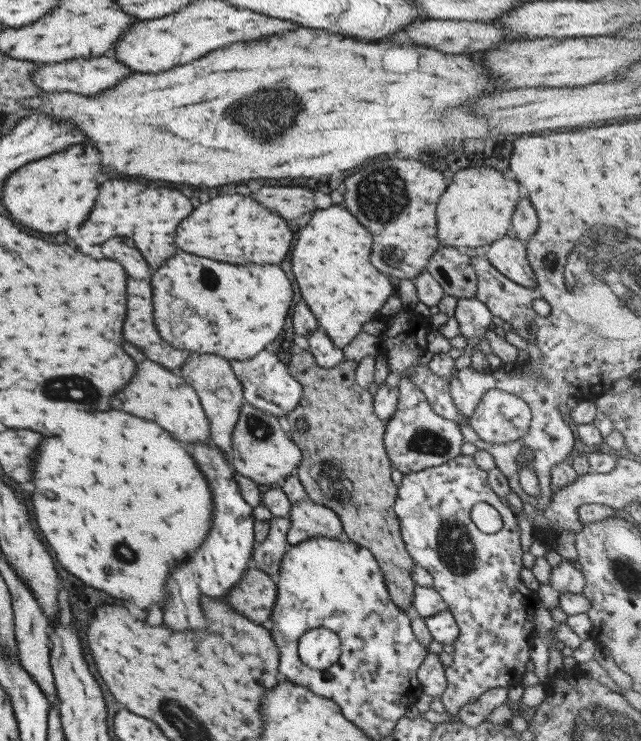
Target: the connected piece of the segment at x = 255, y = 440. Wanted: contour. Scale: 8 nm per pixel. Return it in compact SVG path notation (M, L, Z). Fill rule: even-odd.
M248 404L241 407L240 418L238 418L234 430L232 431L231 448L232 457L230 461L233 463L235 472L246 476L246 478L251 478L264 488L274 486L281 478L295 473L302 458L301 449L299 446L296 446L295 442L292 442L292 439L288 437L284 429L280 427L277 416Z

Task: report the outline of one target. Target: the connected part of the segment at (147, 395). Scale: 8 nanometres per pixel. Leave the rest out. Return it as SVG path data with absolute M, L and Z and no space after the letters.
M122 342L122 344L124 344L124 352L128 352L128 356L136 362L136 372L134 372L134 378L130 380L130 386L126 386L124 390L112 396L112 408L124 410L140 418L148 416L148 420L160 424L178 440L184 440L184 442L200 440L200 442L210 443L211 424L194 388L177 371L148 360L138 348L134 348L128 342Z

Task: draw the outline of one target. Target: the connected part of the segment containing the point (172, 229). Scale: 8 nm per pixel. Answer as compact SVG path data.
M108 180L100 184L96 204L88 220L80 226L80 238L86 244L102 244L112 236L128 236L142 252L146 262L156 270L176 254L176 226L192 212L190 200L172 188L152 188L130 180Z

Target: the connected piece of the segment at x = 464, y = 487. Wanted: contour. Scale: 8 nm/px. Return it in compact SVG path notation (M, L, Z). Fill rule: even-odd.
M460 454L440 466L403 475L395 498L395 514L406 550L418 566L434 577L433 587L441 594L459 628L458 638L453 644L453 662L445 667L447 687L438 698L444 704L445 712L452 715L457 715L459 708L482 696L491 687L522 683L536 634L535 610L543 604L537 591L528 589L520 576L523 552L517 512L508 502L488 502L492 494L494 491L488 482L484 482L484 470L476 465L474 457ZM481 502L490 504L499 512L503 520L499 532L484 534L474 525L472 508Z

